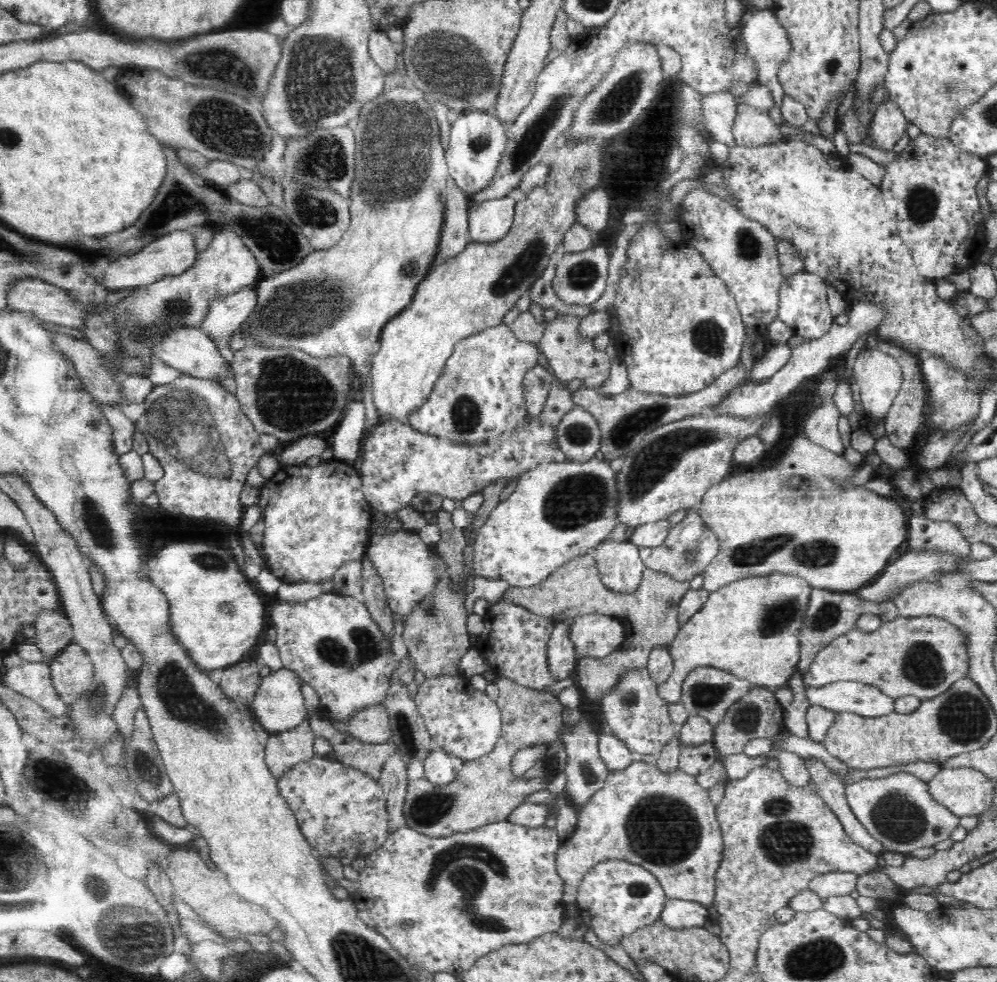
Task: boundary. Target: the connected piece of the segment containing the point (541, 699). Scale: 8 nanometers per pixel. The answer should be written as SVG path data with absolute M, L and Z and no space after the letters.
M497 676L494 682L499 688L495 704L502 717L500 738L488 754L476 760L465 761L458 776L450 784L436 785L426 778L408 782L403 815L406 826L412 830L438 838L506 821L513 810L526 801L529 794L546 789L546 778L524 779L515 775L513 758L520 749L549 744L560 738L565 707L554 693L531 689L506 677Z

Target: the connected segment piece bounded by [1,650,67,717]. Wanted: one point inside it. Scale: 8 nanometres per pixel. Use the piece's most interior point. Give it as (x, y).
(32, 679)

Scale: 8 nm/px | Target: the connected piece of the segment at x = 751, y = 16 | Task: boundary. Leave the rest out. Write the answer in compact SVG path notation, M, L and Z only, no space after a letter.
M772 8L765 10L752 9L748 13L744 13L740 24L747 54L757 64L758 83L765 84L765 86L770 88L774 102L778 107L779 102L785 98L785 93L778 81L777 72L783 60L791 53L791 42L788 40L787 34L783 31L782 26L779 25L778 19L775 18Z

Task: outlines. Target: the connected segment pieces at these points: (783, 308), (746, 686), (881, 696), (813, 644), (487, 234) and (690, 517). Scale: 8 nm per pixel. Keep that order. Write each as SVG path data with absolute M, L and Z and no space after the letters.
M802 270L782 282L778 298L778 319L794 329L794 334L804 339L824 336L835 322L826 299L826 284L819 276Z
M701 666L691 670L682 683L681 702L690 715L706 718L712 726L718 726L721 718L751 689L751 682L736 678L729 671Z
M861 681L834 682L822 686L821 689L805 686L805 693L811 705L822 706L836 714L854 713L866 718L878 718L894 712L895 708L895 699L884 694L878 687L864 684Z
M812 588L808 610L804 615L802 628L799 630L800 658L798 670L802 674L808 672L813 660L816 658L816 654L820 650L824 650L826 645L830 644L830 641L838 638L842 634L846 634L848 630L856 628L856 621L862 614L875 614L882 622L890 622L894 618L901 616L898 607L896 607L892 599L875 603L858 597L855 592L848 594L846 592Z
M509 196L478 205L468 218L470 238L484 245L496 244L509 234L513 226L516 206L517 199Z
M697 508L688 510L682 521L673 525L669 530L666 540L652 548L639 549L639 555L646 569L666 574L674 580L690 581L698 575L703 575L704 570L714 561L719 551L719 540L714 533L703 524Z

